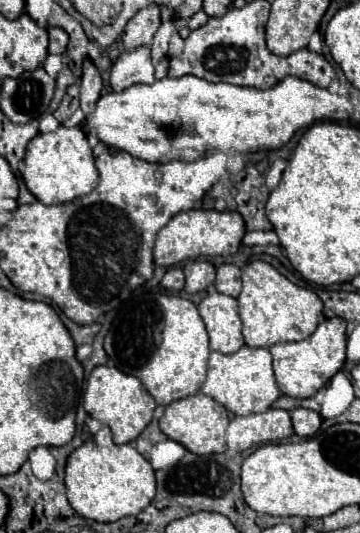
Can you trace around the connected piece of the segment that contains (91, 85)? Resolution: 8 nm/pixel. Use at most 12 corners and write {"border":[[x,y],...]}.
{"border":[[83,62],[81,110],[91,116],[101,96],[101,76]]}

